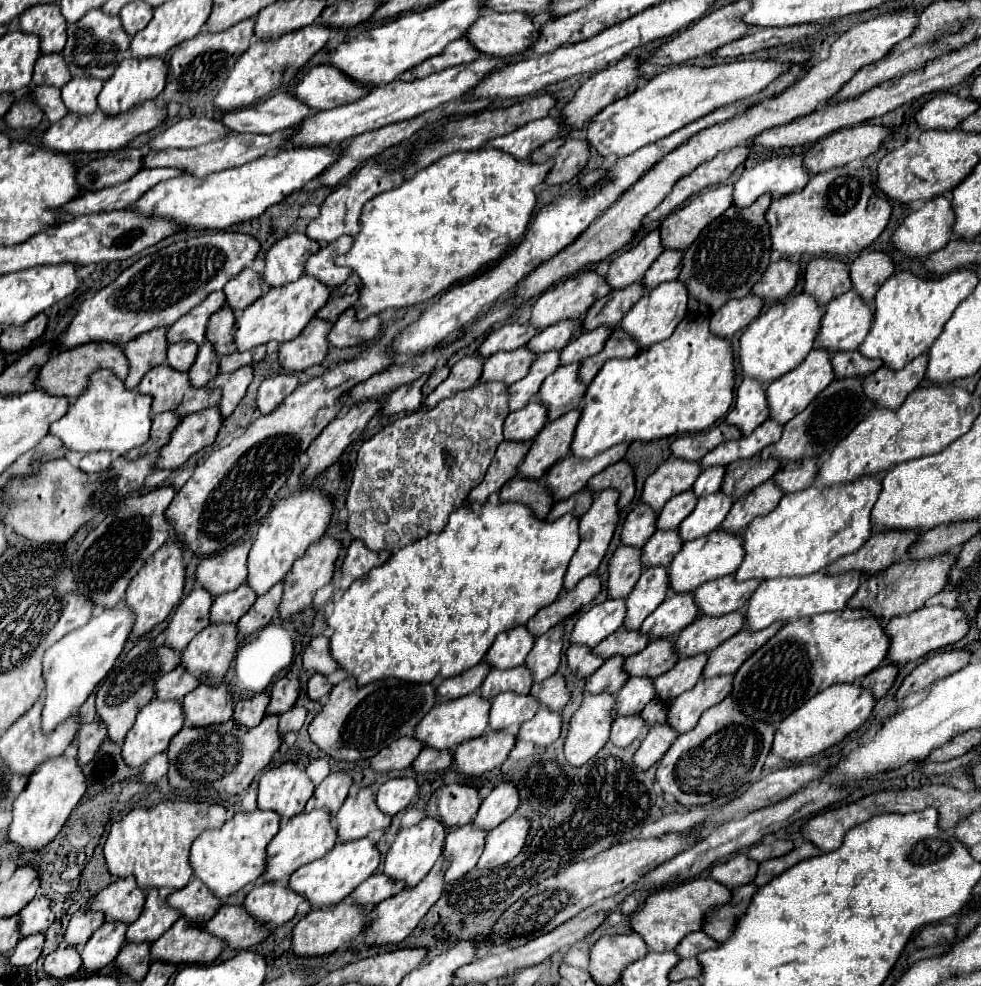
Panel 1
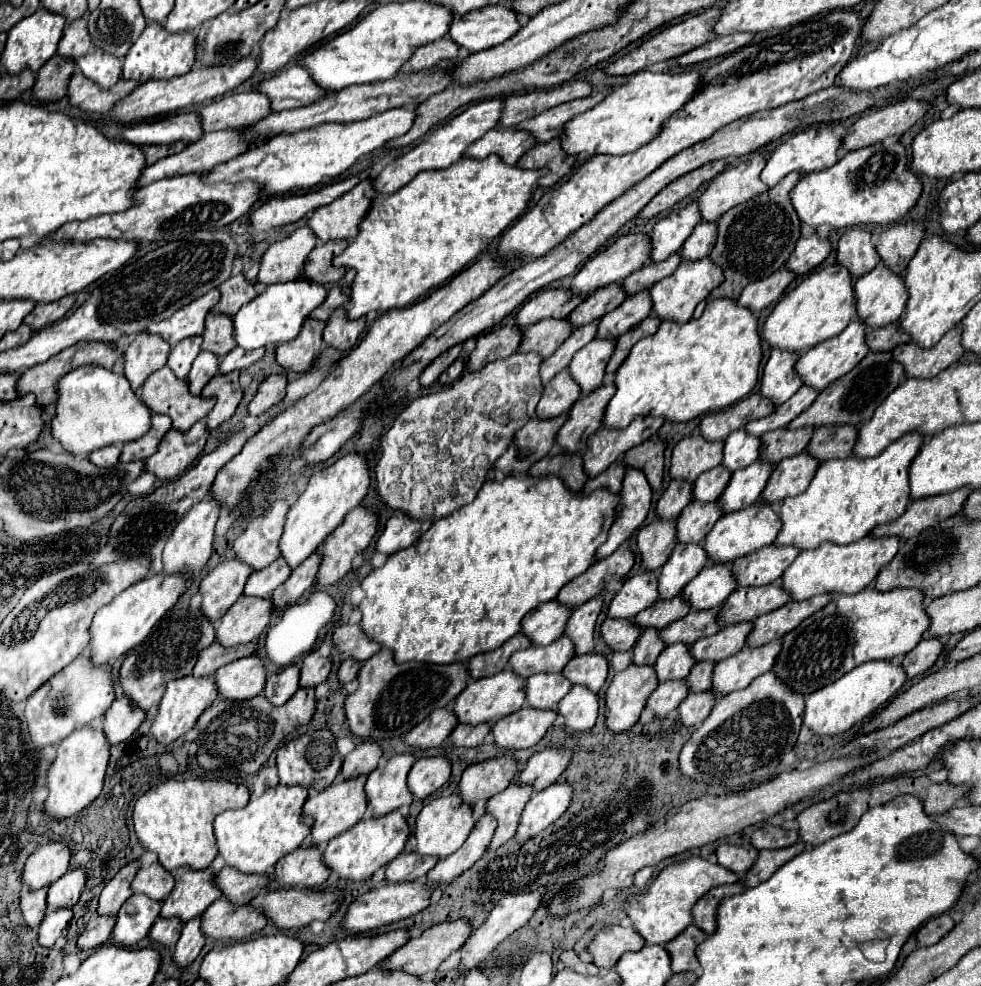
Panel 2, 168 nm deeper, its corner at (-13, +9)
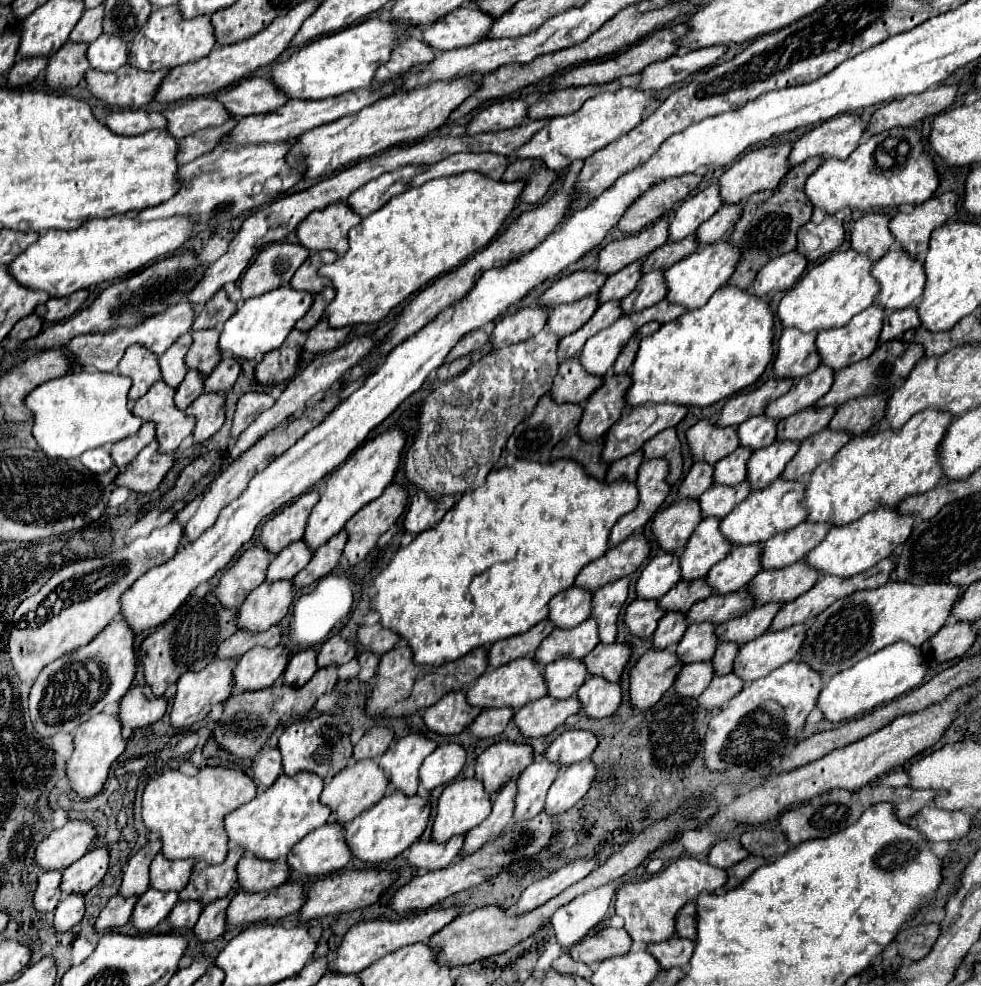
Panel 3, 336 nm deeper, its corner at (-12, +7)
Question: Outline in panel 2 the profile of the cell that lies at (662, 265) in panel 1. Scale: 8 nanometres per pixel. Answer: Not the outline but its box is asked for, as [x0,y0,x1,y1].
[680,221,716,261]

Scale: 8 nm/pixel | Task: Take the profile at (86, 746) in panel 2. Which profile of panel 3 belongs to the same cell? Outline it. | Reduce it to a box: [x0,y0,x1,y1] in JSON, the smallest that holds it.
[67,713,127,799]

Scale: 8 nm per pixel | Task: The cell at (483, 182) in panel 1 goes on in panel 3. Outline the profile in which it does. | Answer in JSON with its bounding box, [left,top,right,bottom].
[319,173,525,327]

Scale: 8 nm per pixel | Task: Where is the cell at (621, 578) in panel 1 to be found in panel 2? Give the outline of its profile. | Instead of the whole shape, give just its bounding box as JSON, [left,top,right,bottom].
[636,521,676,571]

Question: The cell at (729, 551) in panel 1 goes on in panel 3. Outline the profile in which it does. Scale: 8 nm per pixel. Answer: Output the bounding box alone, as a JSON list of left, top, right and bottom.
[721,479,807,545]

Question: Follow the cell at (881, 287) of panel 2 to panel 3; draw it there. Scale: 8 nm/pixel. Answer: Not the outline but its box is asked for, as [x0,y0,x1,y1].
[871,247,923,311]

